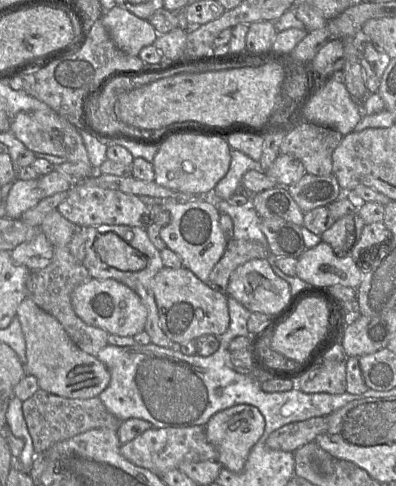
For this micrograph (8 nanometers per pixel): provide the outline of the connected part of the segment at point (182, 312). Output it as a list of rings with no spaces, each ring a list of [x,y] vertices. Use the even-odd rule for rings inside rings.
[[[184,266],[163,267],[152,280],[152,290],[160,328],[173,343],[180,345],[204,335],[220,337],[227,331],[230,324],[227,294],[202,282]]]

